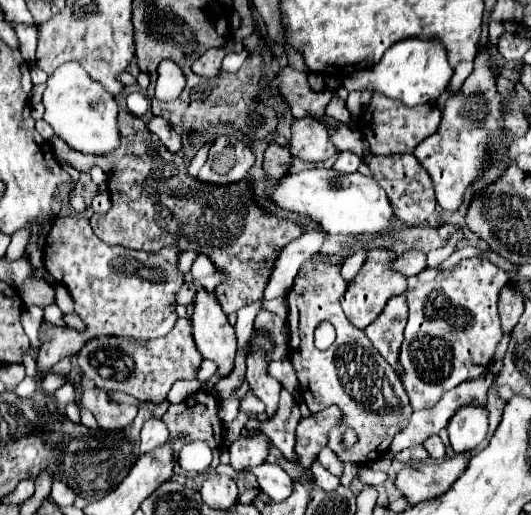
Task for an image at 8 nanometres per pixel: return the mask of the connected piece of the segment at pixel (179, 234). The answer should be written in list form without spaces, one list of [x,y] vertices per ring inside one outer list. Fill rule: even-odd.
[[[129,111],[119,113],[117,125],[119,125],[121,145],[113,153],[103,153],[103,155],[77,153],[75,149],[69,149],[69,145],[65,145],[65,141],[61,141],[57,135],[49,139],[57,159],[67,161],[77,171],[89,171],[91,167],[101,167],[107,175],[107,191],[111,195],[111,209],[105,215],[97,217],[95,221],[93,217],[89,219],[97,237],[101,237],[101,241],[109,245],[125,245],[135,251],[159,251],[165,245],[177,245],[177,249],[183,249],[183,251],[205,253],[215,263],[215,267],[225,275],[223,285],[217,285],[217,291],[215,291],[215,297],[225,313],[237,311],[239,307],[261,299],[277,255],[287,243],[301,237],[305,233],[305,227],[297,221],[267,213],[255,201],[253,183],[247,177],[233,185],[205,185],[205,181],[191,177],[187,173],[187,165],[183,157],[169,153],[165,145],[161,145],[159,137],[149,133],[145,121],[141,121],[139,117],[133,117]]]

